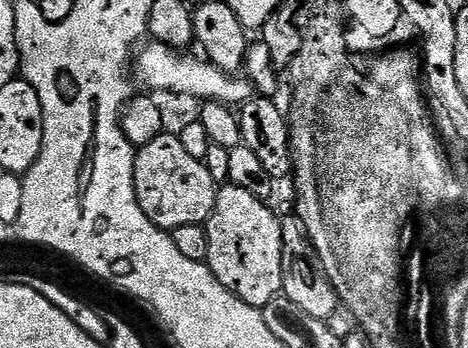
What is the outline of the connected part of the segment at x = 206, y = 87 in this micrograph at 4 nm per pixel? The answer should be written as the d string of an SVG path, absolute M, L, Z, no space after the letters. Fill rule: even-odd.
M156 42L149 44L141 54L139 74L142 80L151 86L150 89L154 91L167 90L175 93L187 93L203 102L218 101L228 106L236 106L235 104L254 99L255 89L248 79L231 77L228 73L221 72L213 64L200 57L198 59L185 58L183 57L185 55L177 53L165 44Z

